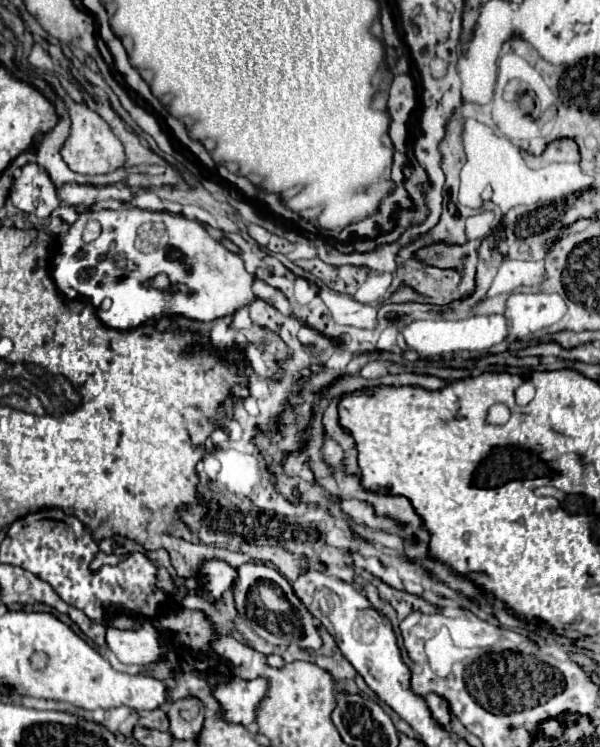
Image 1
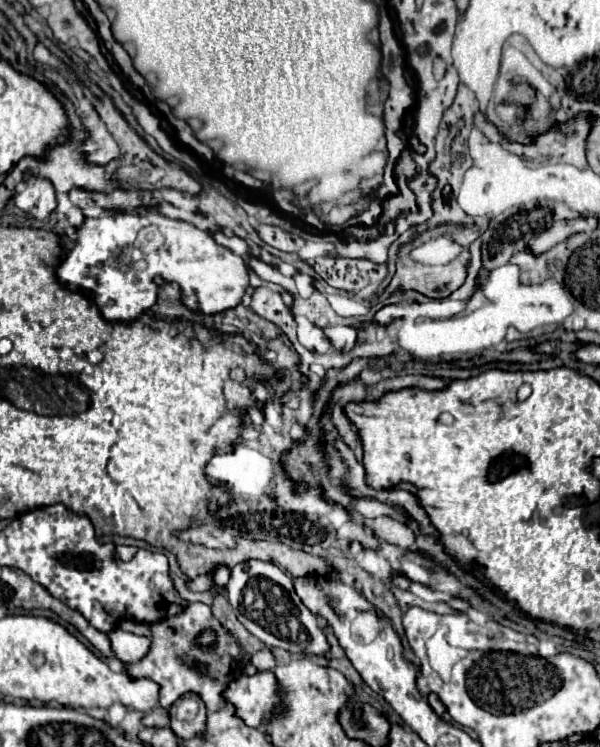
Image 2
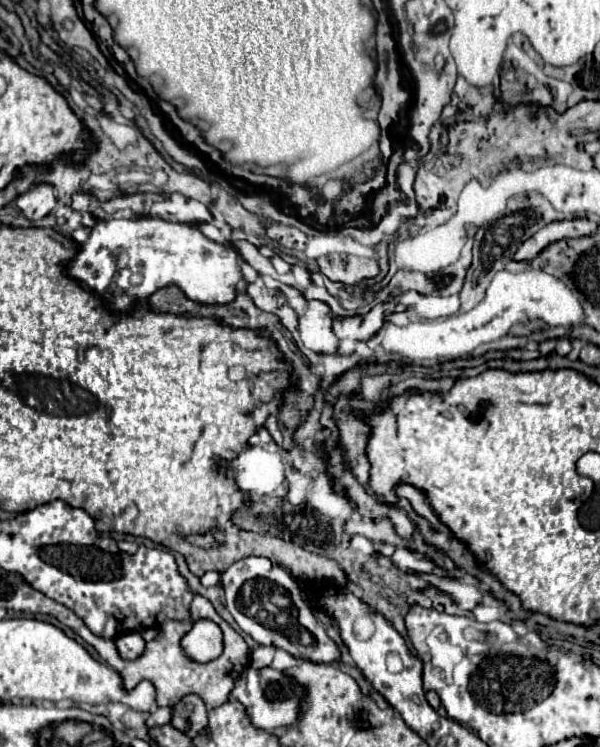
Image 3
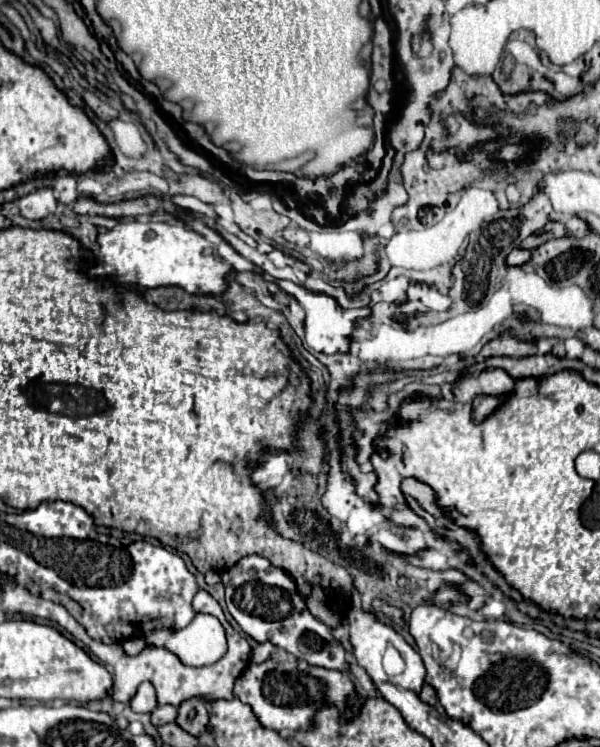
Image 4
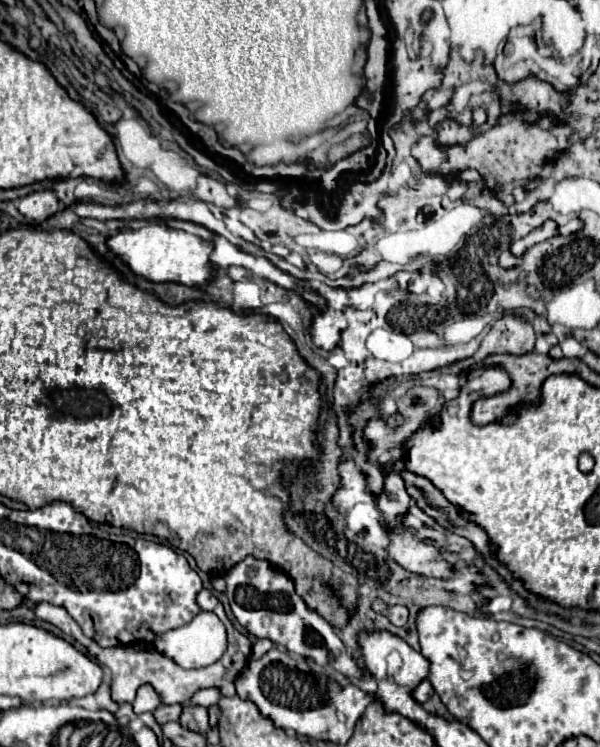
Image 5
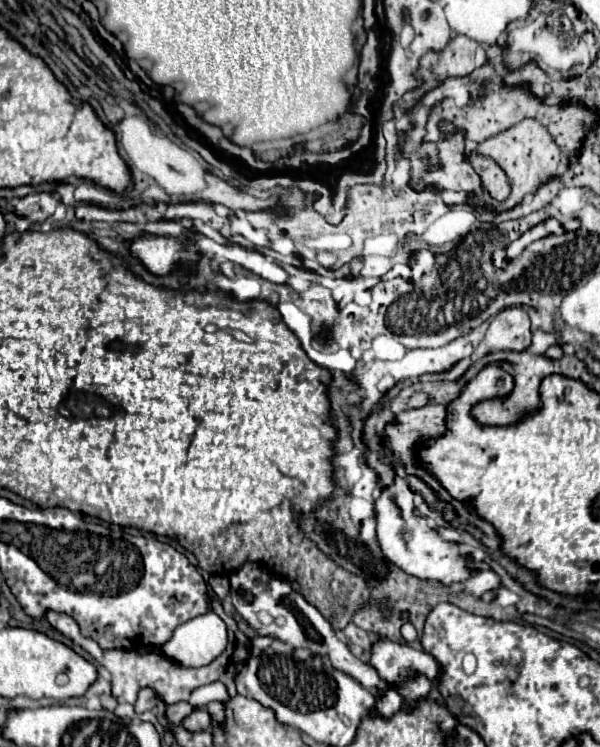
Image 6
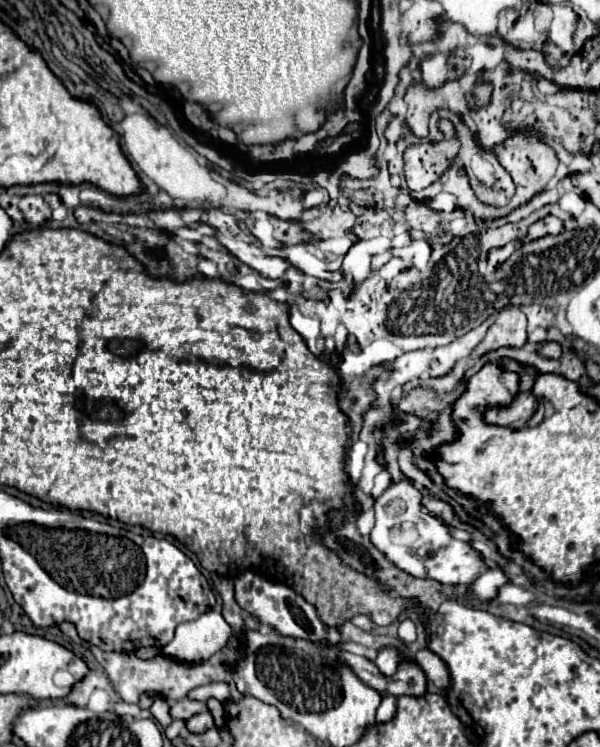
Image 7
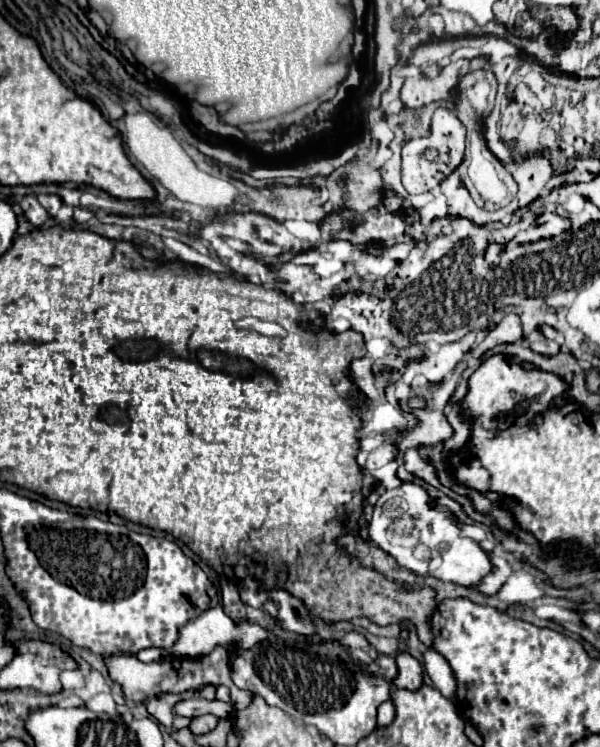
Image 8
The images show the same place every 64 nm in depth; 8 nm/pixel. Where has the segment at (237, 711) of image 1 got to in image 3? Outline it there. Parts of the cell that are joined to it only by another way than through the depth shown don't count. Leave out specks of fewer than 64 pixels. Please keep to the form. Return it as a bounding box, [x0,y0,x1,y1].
[232,668,304,730]

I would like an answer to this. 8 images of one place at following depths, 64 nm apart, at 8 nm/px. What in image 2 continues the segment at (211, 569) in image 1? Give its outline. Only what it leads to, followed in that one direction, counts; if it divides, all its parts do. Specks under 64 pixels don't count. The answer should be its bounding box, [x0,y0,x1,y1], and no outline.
[212,566,230,588]

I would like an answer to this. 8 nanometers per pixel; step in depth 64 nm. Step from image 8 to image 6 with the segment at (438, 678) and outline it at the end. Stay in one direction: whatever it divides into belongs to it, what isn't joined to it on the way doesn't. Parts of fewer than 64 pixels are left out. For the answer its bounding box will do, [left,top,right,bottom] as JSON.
[370,638,438,686]

